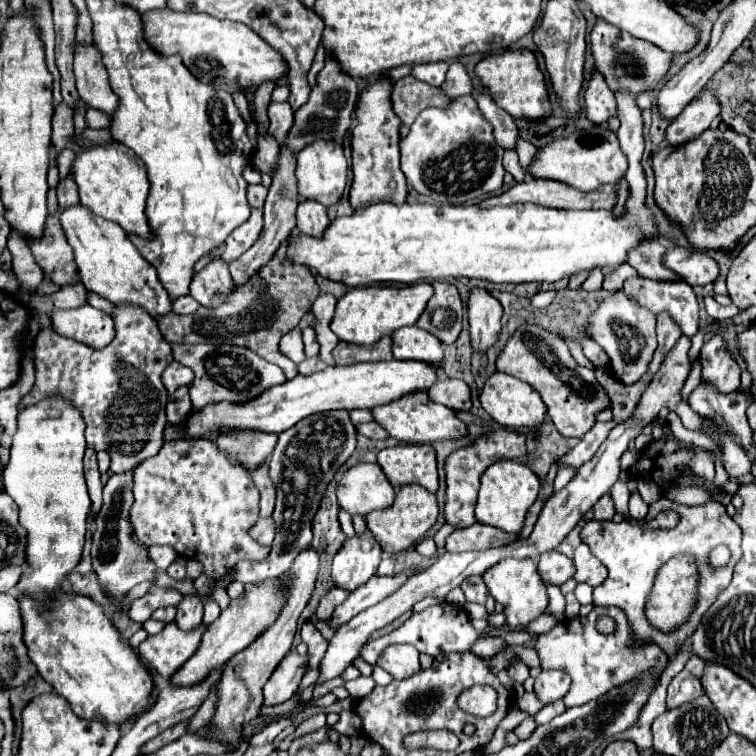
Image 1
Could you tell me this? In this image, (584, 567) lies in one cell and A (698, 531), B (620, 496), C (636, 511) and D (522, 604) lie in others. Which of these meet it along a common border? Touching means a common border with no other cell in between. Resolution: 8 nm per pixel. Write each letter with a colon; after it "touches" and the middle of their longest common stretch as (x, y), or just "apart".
A: touches (600, 562)
B: apart
C: apart
D: apart

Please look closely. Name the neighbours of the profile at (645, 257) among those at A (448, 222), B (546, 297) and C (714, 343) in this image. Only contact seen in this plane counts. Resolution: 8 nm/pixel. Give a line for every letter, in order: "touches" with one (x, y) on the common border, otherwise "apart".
A: touches (638, 243)
B: apart
C: apart

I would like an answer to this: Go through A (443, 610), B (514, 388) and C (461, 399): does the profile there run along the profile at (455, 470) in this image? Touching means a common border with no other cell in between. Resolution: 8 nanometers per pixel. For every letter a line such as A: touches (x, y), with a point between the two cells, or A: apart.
A: apart
B: touches (510, 427)
C: apart

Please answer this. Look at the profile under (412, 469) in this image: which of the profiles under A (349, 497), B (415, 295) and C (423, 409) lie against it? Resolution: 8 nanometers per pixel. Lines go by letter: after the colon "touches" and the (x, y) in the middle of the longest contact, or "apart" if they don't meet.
A: touches (385, 476)
B: apart
C: touches (413, 443)

